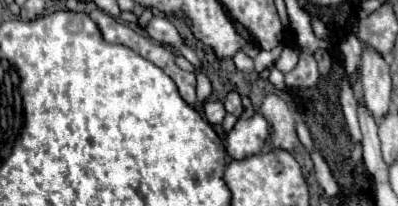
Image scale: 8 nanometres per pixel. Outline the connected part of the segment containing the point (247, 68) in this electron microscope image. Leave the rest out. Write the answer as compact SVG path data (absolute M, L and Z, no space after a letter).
M239 50L239 52L235 54L233 62L235 62L235 66L237 66L241 72L245 72L245 74L255 72L255 68L253 68L253 58L249 58L249 56L247 56L243 50Z

